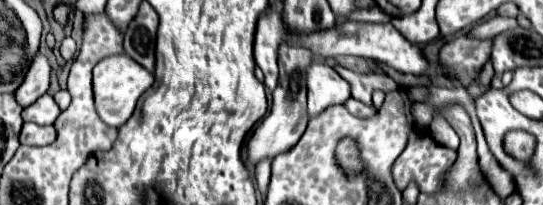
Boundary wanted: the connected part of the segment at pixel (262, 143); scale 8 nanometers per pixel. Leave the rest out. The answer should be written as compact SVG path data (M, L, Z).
M282 45L278 51L278 65L280 65L280 77L278 87L272 93L272 107L270 115L262 119L262 123L256 127L254 135L250 137L246 145L246 155L252 165L258 165L262 159L274 159L280 153L290 151L300 137L306 131L308 125L308 111L306 111L306 69L314 61L312 51L302 47L288 47Z

